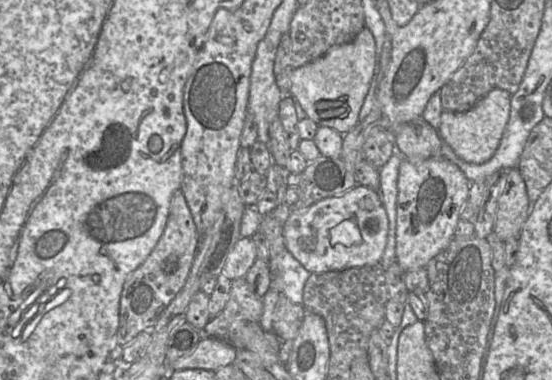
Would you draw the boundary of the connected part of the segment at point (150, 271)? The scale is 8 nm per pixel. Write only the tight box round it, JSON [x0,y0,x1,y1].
[110,190,199,362]

